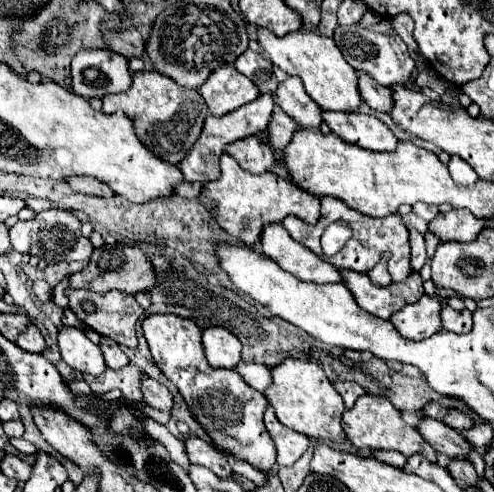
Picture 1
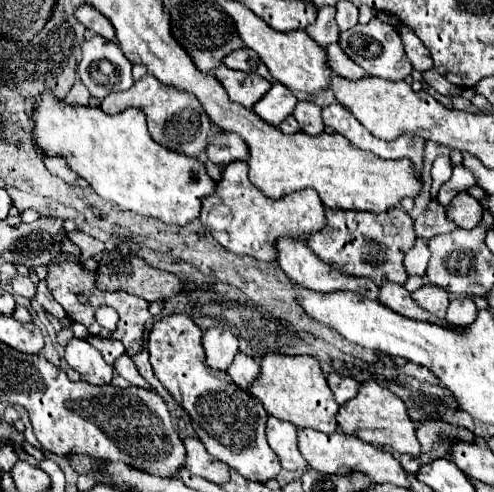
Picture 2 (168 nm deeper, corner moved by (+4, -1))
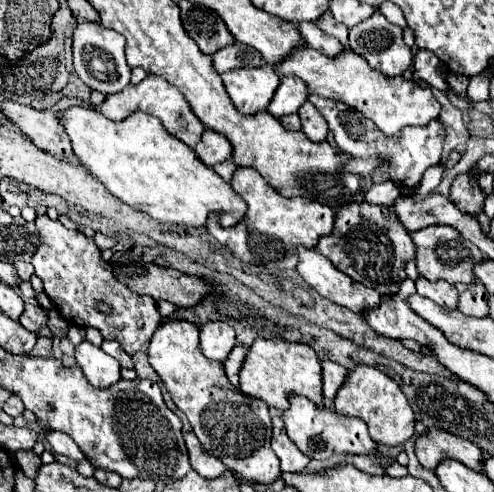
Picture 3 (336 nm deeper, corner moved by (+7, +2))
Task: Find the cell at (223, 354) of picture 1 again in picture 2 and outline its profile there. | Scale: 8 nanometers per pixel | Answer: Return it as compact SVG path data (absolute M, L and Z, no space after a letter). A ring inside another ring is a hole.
M209 328L203 334L203 348L207 352L207 366L215 370L227 370L231 360L239 354L237 350L237 338L219 328Z

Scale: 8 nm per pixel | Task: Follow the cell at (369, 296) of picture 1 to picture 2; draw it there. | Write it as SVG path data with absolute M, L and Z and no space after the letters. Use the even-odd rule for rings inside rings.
M383 284L379 288L377 302L387 304L387 308L391 308L393 312L399 312L401 316L415 318L415 320L427 320L427 322L435 322L435 324L441 324L441 326L449 326L445 320L437 320L435 316L427 316L427 312L417 308L411 300L411 294L405 290L403 284Z

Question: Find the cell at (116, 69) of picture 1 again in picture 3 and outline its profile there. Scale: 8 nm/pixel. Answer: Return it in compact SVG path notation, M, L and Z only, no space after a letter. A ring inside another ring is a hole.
M78 23L72 31L72 53L74 53L74 71L90 87L100 93L118 93L130 83L130 67L124 57L124 37L112 29L102 27L100 23Z

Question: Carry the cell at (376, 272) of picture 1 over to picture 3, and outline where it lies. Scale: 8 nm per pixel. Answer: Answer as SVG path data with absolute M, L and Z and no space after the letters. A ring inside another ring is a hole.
M298 249L298 267L296 271L304 277L304 281L316 289L322 297L330 299L336 305L348 307L356 313L364 313L366 309L374 309L380 305L380 293L368 289L348 275L340 273L322 253L316 249Z

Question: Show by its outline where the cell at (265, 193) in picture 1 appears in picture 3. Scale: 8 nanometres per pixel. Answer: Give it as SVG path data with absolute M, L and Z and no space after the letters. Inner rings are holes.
M248 167L236 169L232 181L232 189L248 203L248 217L240 225L234 225L230 229L224 229L218 225L218 217L212 215L208 221L208 231L226 245L238 259L244 263L266 267L268 271L284 271L294 269L298 263L296 249L316 249L318 239L322 235L332 233L334 229L334 209L328 205L322 205L318 201L310 201L306 197L294 197L286 199L280 193L276 193L272 187L264 183L260 173Z

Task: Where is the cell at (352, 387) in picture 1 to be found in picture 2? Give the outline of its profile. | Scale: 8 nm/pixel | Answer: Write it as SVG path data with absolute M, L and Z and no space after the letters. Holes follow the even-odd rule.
M329 374L327 382L329 382L329 388L339 404L345 404L347 400L355 398L359 392L359 386L361 386L357 380L347 378L347 376L339 376L339 374Z

